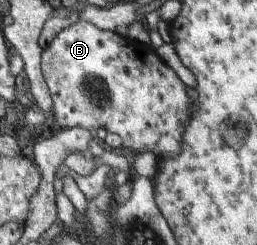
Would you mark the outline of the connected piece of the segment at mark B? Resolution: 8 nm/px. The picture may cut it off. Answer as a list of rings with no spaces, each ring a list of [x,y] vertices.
[[[80,20],[63,28],[48,45],[48,48],[43,49],[40,67],[52,98],[52,109],[54,110],[56,126],[60,126],[63,129],[75,129],[79,127],[88,131],[105,128],[108,133],[118,134],[122,138],[123,146],[133,148],[137,153],[152,152],[159,158],[170,159],[182,152],[182,137],[186,132],[186,126],[191,118],[191,114],[195,112],[196,104],[187,95],[186,84],[177,77],[177,74],[171,67],[165,62],[161,62],[161,58],[155,54],[155,48],[151,48],[151,45],[139,43],[128,36],[123,38],[123,36],[119,36],[119,33],[103,30],[97,28],[97,26],[91,24],[89,21]]]

